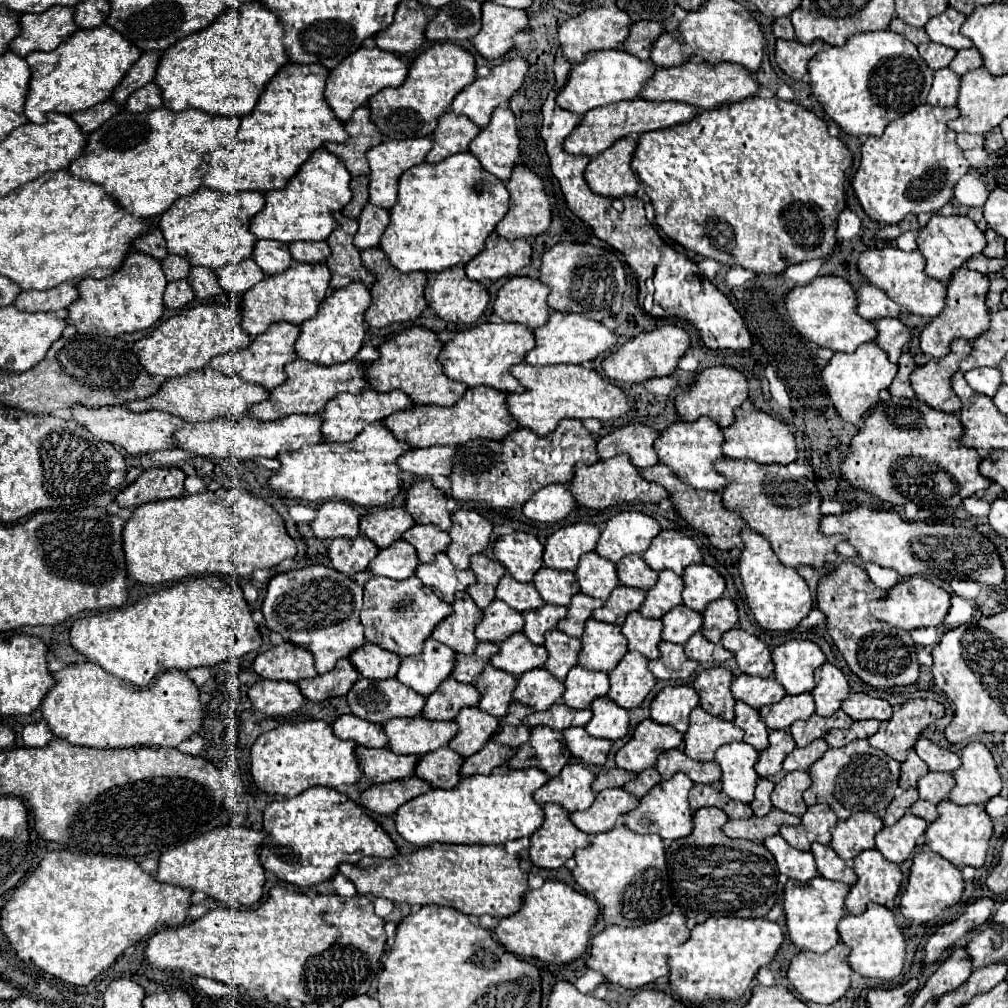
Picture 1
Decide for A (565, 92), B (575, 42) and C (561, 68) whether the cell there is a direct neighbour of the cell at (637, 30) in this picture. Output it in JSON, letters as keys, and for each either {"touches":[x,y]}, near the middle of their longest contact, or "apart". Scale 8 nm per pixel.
{"A":{"touches":[634,55]},"B":{"touches":[627,36]},"C":"apart"}

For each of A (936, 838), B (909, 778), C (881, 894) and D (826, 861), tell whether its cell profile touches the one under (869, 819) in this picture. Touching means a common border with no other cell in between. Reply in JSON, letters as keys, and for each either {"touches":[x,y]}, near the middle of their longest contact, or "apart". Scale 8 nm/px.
{"A":"apart","B":"apart","C":{"touches":[862,851]},"D":{"touches":[838,855]}}

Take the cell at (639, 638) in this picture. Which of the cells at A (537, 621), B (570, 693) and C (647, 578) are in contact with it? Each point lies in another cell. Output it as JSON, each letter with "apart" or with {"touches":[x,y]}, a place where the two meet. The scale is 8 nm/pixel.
{"A":"apart","B":"apart","C":"apart"}

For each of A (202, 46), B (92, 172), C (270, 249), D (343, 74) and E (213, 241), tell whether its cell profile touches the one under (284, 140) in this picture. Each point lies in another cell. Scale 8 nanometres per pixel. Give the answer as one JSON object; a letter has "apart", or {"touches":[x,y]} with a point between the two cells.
{"A":{"touches":[263,89]},"B":{"touches":[217,148]},"C":"apart","D":{"touches":[327,101]},"E":{"touches":[232,192]}}

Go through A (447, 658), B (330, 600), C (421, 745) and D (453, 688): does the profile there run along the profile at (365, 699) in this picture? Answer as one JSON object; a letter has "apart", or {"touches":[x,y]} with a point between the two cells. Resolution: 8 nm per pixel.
{"A":{"touches":[409,687]},"B":"apart","C":{"touches":[401,717]},"D":{"touches":[423,706]}}

